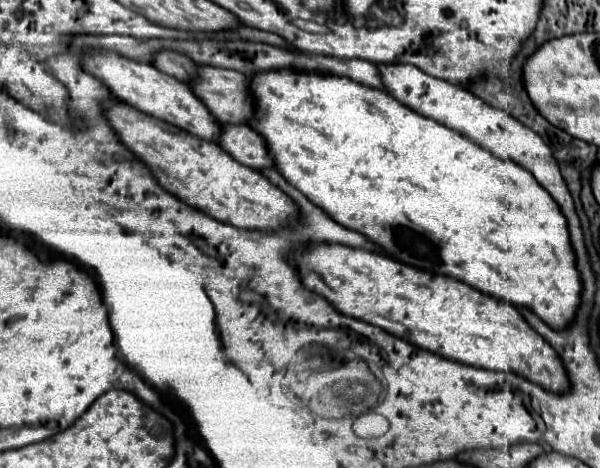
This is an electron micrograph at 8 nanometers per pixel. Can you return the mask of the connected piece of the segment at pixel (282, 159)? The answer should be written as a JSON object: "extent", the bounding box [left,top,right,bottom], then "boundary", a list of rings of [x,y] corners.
{"extent":[251,69,581,329],"boundary":[[[283,69],[283,71],[263,71],[263,75],[251,73],[251,79],[255,79],[255,95],[259,95],[259,119],[255,119],[255,123],[251,123],[251,129],[255,129],[255,131],[263,137],[263,141],[265,141],[269,153],[271,153],[273,167],[275,167],[293,187],[297,187],[303,195],[307,195],[307,199],[309,199],[313,205],[321,207],[327,215],[331,215],[331,219],[335,219],[337,223],[341,223],[343,227],[347,227],[347,229],[351,229],[351,231],[357,231],[357,233],[365,235],[369,241],[377,243],[383,251],[387,251],[387,255],[391,255],[393,259],[397,259],[397,261],[401,261],[401,263],[413,265],[413,267],[423,269],[423,271],[429,271],[429,273],[441,273],[441,275],[447,275],[447,277],[455,277],[457,281],[463,281],[463,283],[467,283],[467,285],[471,285],[471,287],[475,287],[475,289],[479,289],[479,291],[483,291],[483,293],[487,293],[487,295],[493,295],[493,297],[497,297],[497,299],[505,299],[505,301],[509,301],[509,303],[513,303],[513,305],[525,305],[525,307],[529,307],[539,319],[543,319],[543,321],[545,321],[547,325],[551,325],[551,327],[565,329],[565,327],[571,323],[571,319],[573,319],[573,315],[575,315],[575,311],[577,311],[577,307],[579,307],[581,283],[579,283],[579,273],[577,273],[577,267],[575,267],[575,255],[573,255],[573,249],[571,249],[571,245],[569,245],[567,221],[565,221],[565,217],[561,215],[557,203],[555,203],[555,201],[551,199],[551,195],[535,181],[535,177],[533,177],[531,173],[527,173],[527,171],[525,171],[523,167],[519,167],[515,161],[495,157],[493,153],[485,151],[483,147],[479,147],[477,143],[473,143],[471,139],[467,139],[465,135],[461,135],[461,133],[449,129],[449,127],[445,127],[445,125],[441,125],[441,123],[437,123],[437,121],[433,121],[433,119],[429,119],[429,117],[423,117],[423,115],[419,115],[417,111],[411,111],[407,105],[403,105],[403,103],[399,103],[397,99],[393,99],[387,91],[375,91],[375,87],[363,87],[363,85],[359,85],[359,83],[351,83],[351,79],[339,79],[339,75],[299,75],[299,71],[291,71],[291,69]]]}

